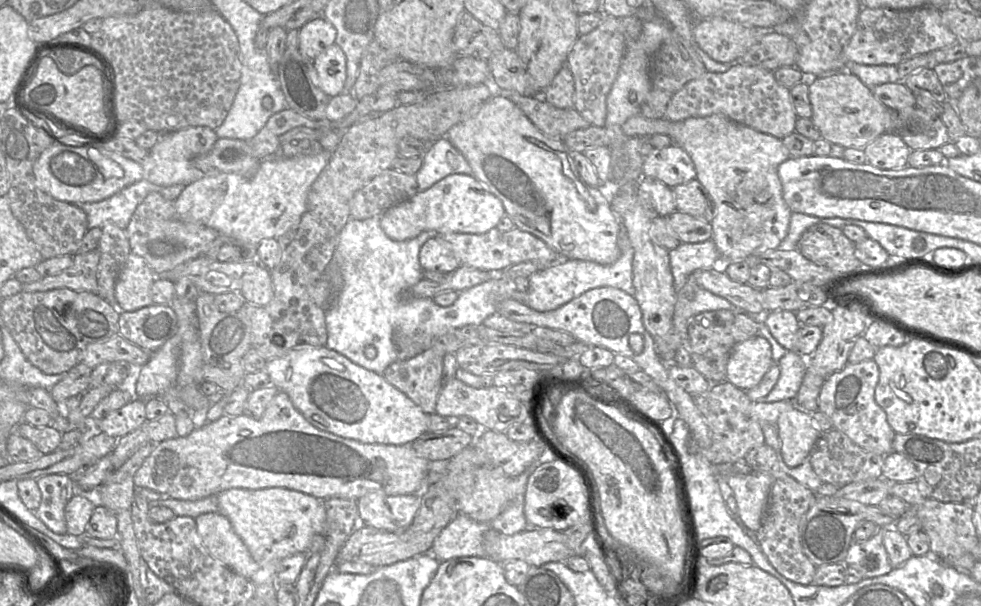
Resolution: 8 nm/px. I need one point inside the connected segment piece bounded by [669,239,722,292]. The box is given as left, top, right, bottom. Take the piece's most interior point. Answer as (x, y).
(685, 259)

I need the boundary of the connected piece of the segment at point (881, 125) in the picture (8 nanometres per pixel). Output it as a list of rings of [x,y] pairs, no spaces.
[[[848,71],[817,77],[809,86],[811,120],[821,137],[844,148],[863,149],[878,136],[891,131],[891,110],[879,102],[872,89]]]

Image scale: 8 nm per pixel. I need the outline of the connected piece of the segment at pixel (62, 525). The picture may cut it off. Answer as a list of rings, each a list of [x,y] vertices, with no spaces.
[[[50,474],[37,479],[41,503],[36,516],[54,533],[66,534],[65,506],[78,492],[75,479],[65,474]]]

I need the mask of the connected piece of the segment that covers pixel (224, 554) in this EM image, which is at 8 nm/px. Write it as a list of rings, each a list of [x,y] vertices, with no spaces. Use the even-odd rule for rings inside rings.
[[[208,512],[197,516],[195,523],[202,543],[210,555],[250,580],[259,565],[234,531],[229,519],[220,512]]]

